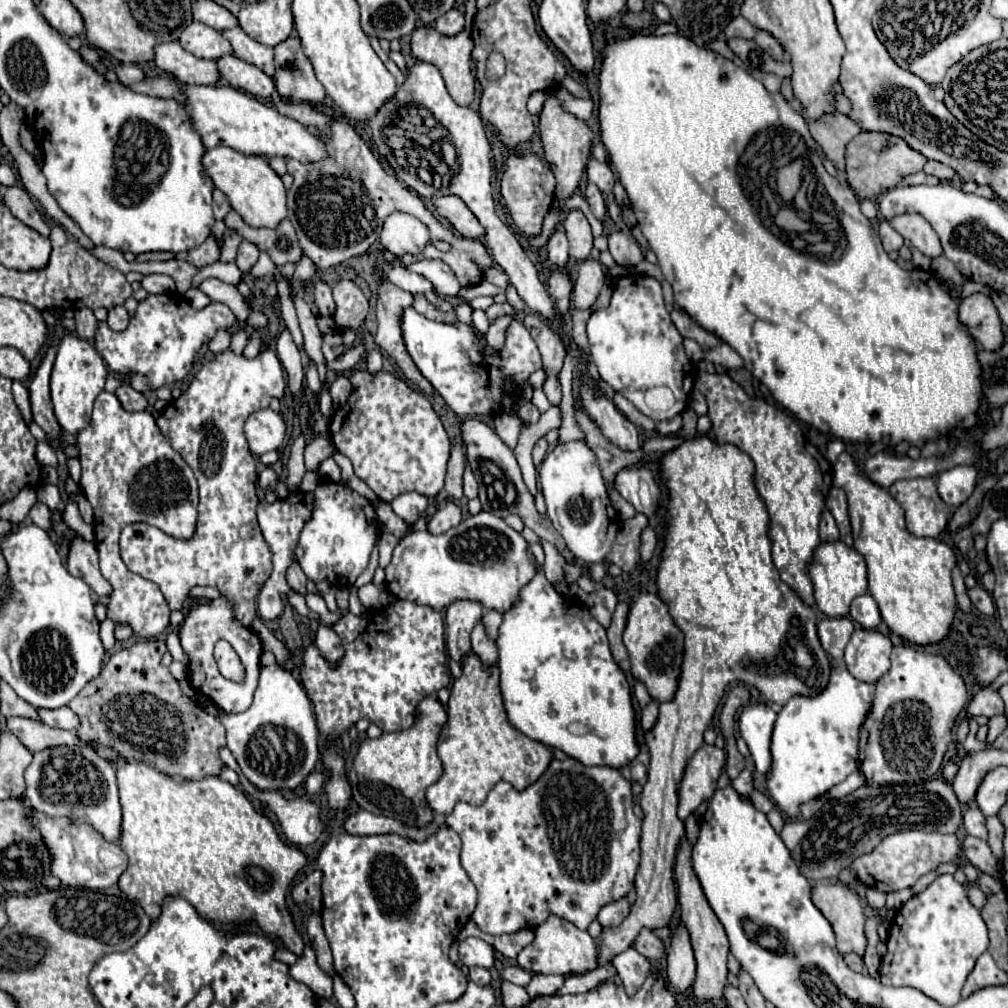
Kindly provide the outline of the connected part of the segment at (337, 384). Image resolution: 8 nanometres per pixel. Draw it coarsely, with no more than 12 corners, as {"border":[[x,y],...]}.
{"border":[[337,374],[331,382],[335,408],[347,400],[351,382]]}

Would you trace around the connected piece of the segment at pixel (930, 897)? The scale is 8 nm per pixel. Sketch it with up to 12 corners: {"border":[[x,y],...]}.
{"border":[[941,874],[891,920],[879,968],[943,1006],[987,950],[967,888]]}

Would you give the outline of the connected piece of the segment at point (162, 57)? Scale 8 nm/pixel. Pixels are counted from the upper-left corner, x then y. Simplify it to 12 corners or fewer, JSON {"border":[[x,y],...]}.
{"border":[[179,42],[155,46],[153,64],[187,84],[215,84],[213,60]]}

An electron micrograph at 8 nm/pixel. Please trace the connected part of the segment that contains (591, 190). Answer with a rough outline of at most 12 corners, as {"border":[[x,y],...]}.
{"border":[[587,182],[585,194],[591,212],[605,218],[605,200],[595,184]]}

